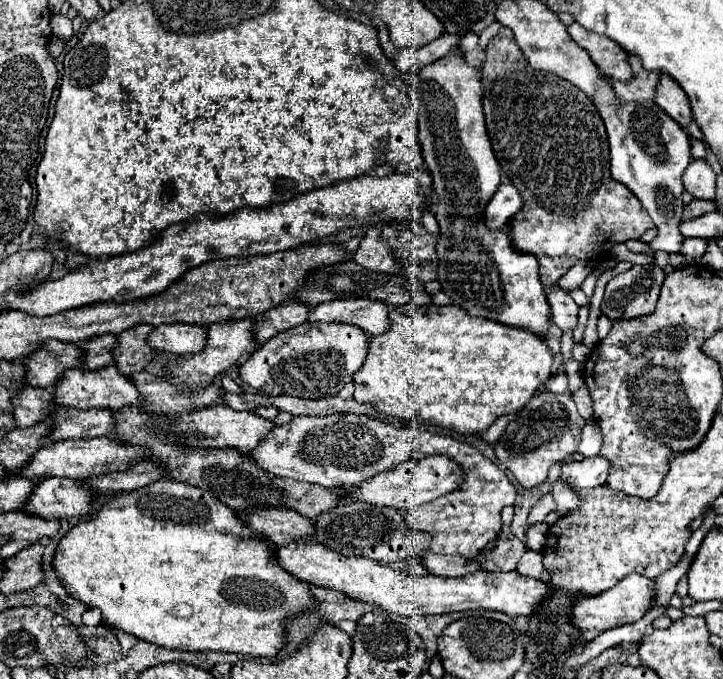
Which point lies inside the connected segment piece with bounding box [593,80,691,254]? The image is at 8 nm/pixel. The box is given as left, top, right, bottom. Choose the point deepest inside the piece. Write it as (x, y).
(649, 158)

